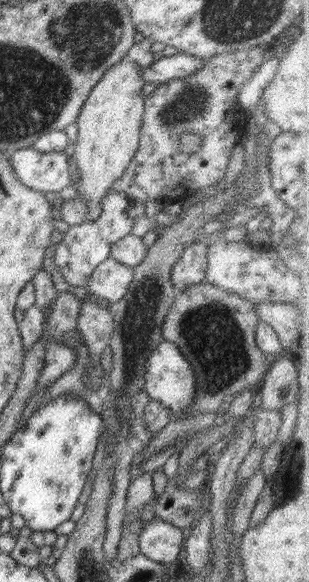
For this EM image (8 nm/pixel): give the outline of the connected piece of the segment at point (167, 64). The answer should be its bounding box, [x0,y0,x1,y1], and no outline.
[140,54,206,86]

